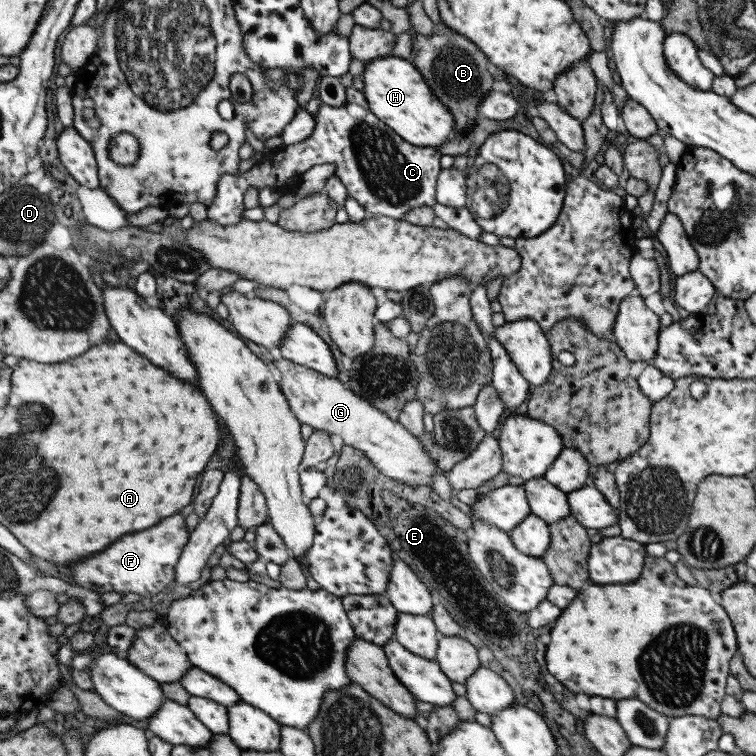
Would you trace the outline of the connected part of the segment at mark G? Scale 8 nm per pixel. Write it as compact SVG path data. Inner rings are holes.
M283 357L272 360L272 364L281 373L279 389L299 424L308 424L313 430L316 428L339 436L343 444L361 450L383 476L405 482L407 486L431 487L431 476L439 472L445 474L437 469L435 459L425 453L421 441L405 430L398 420L391 420L383 411L343 388L337 379L293 364Z

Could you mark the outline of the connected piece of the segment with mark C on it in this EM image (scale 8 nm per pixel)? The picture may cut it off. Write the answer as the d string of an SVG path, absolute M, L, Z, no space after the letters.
M345 88L346 99L343 102L343 106L327 106L327 104L321 104L318 107L318 110L311 114L315 117L315 128L313 128L313 132L311 132L311 136L309 138L304 138L302 141L296 142L295 144L290 144L289 146L284 146L281 148L279 152L273 154L271 158L264 158L253 165L250 169L243 173L237 174L237 176L233 176L233 174L222 174L217 180L217 186L215 186L215 198L213 198L213 202L206 207L207 218L211 220L211 222L215 222L215 224L219 224L219 226L235 226L235 224L239 224L241 220L243 220L243 194L245 194L245 190L247 188L255 188L255 190L261 190L261 188L269 188L270 190L275 190L275 192L281 194L283 191L287 193L295 193L294 189L297 189L299 185L299 181L301 178L301 174L305 174L309 168L313 166L319 166L321 164L333 164L333 176L337 176L339 178L339 182L343 184L346 188L346 193L348 196L351 196L353 200L357 201L359 206L363 207L363 210L369 216L375 217L389 217L395 220L401 220L403 218L403 214L409 212L411 208L415 208L415 206L433 206L436 203L434 197L434 188L436 183L437 175L439 171L442 169L441 164L439 164L440 152L432 147L417 147L412 146L411 143L405 142L399 135L395 134L391 128L389 128L386 124L383 124L371 111L369 111L369 105L367 105L367 101L365 101L364 95L359 90L355 90L355 88Z

